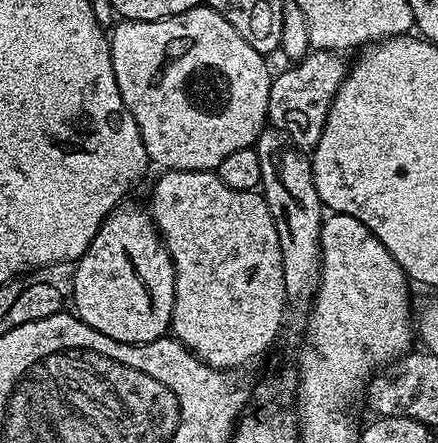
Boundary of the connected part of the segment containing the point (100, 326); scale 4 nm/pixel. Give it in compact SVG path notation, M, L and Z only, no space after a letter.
M122 202L111 210L81 259L76 261L71 308L73 304L72 311L84 324L91 326L91 330L99 330L99 334L107 334L107 338L115 338L115 342L146 344L162 339L173 323L175 266L157 230L152 211L146 205L144 208L141 204L129 203Z

